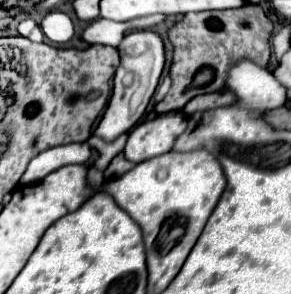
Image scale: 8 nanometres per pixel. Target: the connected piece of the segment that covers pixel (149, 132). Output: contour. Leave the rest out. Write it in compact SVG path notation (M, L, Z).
M180 113L158 115L150 121L138 123L128 137L124 147L124 155L132 163L142 163L156 155L172 151L172 145L178 135L182 135L188 127L188 117Z

